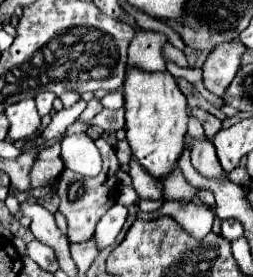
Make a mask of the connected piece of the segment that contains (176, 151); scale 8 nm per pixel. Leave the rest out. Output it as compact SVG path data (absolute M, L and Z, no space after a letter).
M127 68L123 82L125 98L125 128L133 156L155 178L169 174L183 150L187 136L189 108L177 80L165 72L131 72Z

